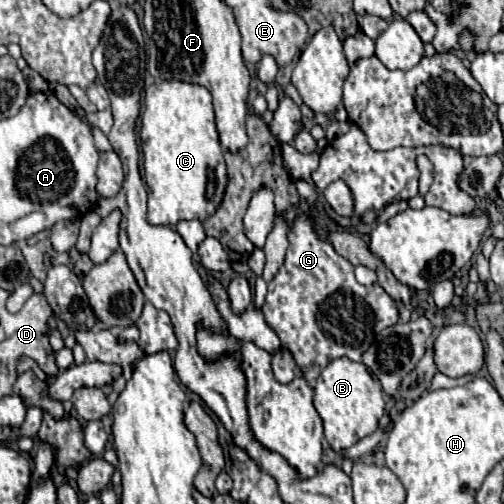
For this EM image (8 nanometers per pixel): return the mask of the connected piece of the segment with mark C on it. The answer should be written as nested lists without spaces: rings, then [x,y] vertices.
[[[168,79],[148,85],[140,141],[150,223],[174,227],[182,219],[204,221],[216,211],[226,189],[226,163],[214,123],[212,95],[206,87]]]

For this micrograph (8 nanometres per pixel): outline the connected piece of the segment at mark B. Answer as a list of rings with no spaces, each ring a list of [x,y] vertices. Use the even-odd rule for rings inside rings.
[[[340,357],[330,361],[316,379],[314,407],[324,419],[324,435],[328,445],[334,451],[344,451],[378,429],[378,421],[384,415],[382,387],[378,379],[368,373],[364,363],[354,363],[346,357]]]

